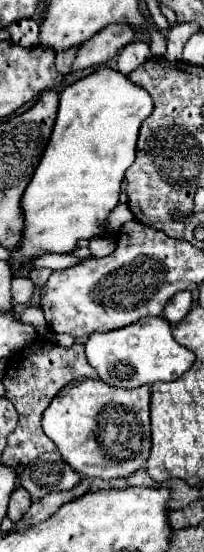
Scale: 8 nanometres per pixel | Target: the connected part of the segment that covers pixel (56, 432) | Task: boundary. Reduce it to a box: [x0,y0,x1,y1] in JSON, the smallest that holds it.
[42,380,150,478]

